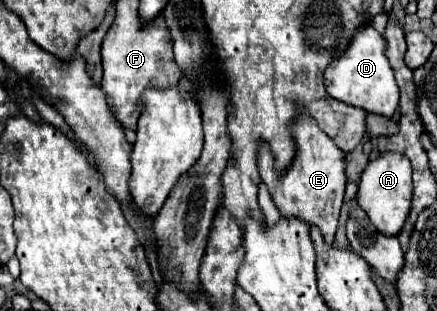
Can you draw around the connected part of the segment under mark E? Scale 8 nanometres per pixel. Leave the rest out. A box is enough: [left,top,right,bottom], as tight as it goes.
[258,104,346,240]

